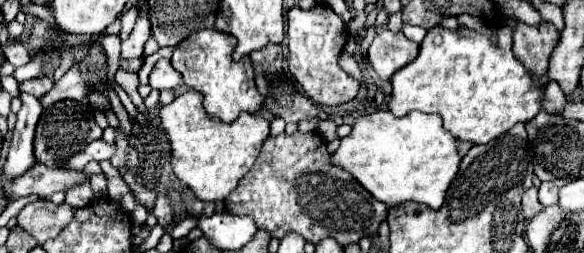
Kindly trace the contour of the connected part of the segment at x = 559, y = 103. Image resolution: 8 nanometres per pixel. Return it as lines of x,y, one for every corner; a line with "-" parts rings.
549,81
549,85
545,87
545,97
543,97
541,109
551,113
551,115
557,115
557,113
563,111
565,103
567,103
567,97
563,95
561,87
555,81

